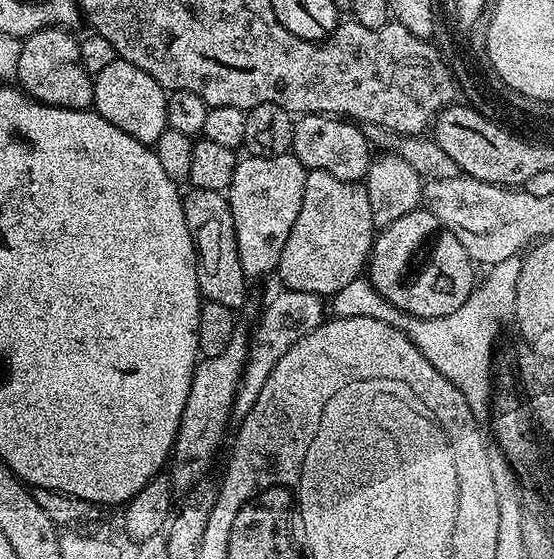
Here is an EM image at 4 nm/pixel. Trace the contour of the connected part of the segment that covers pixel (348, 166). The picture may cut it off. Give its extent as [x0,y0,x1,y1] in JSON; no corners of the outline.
[290,113,372,182]

